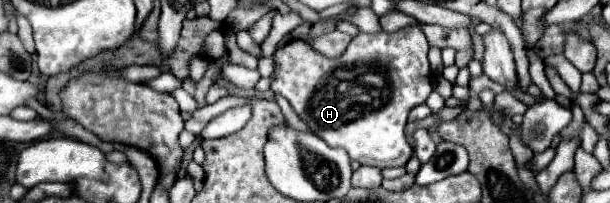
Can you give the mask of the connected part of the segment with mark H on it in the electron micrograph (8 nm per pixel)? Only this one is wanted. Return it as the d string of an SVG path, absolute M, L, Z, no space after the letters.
M417 24L393 34L357 34L337 58L323 56L303 40L291 40L275 52L279 72L271 90L289 100L311 132L329 146L345 148L351 160L377 168L405 166L413 156L405 138L407 114L433 91L427 50L429 42Z

